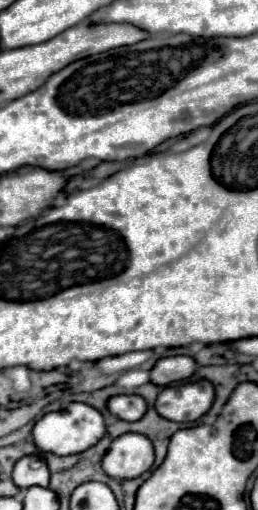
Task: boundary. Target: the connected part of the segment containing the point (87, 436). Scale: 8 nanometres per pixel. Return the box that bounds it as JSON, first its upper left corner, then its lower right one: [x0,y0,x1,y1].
[33,403,105,457]

